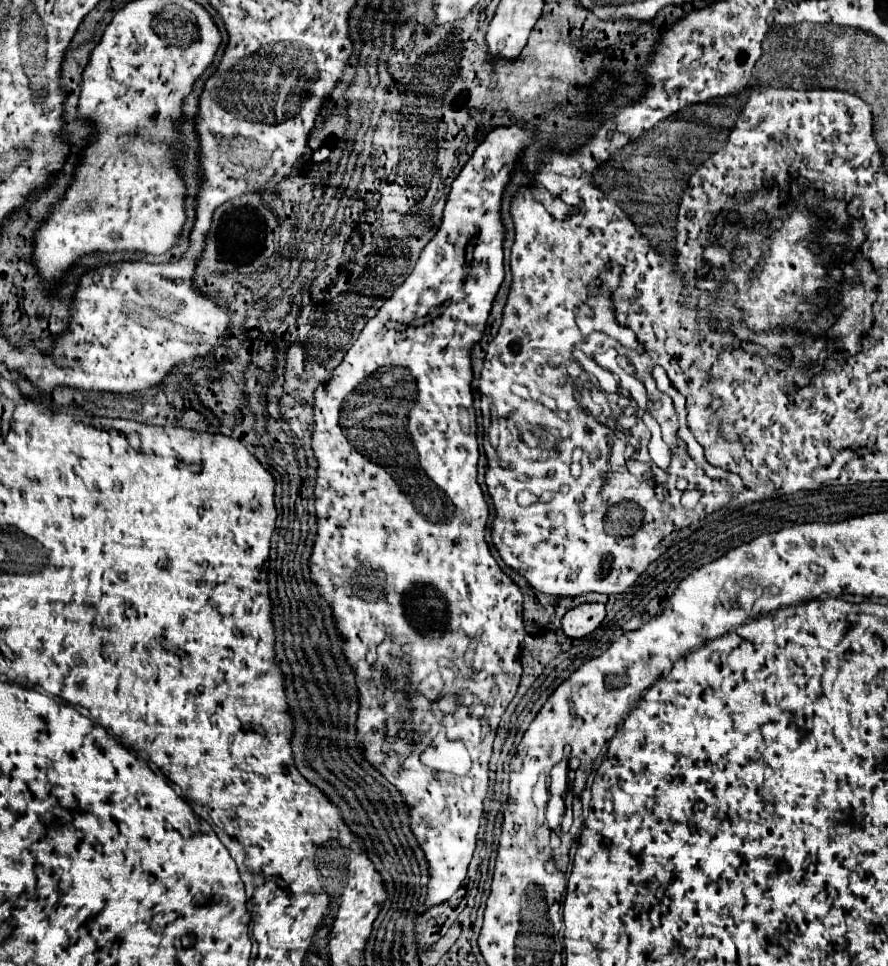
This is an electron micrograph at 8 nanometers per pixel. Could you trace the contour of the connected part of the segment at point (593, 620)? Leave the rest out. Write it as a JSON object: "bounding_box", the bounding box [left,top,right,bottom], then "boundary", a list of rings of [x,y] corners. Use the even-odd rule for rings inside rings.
{"bounding_box":[561,603,605,639],"boundary":[[[583,603],[577,605],[575,609],[567,611],[565,617],[561,619],[563,633],[571,639],[581,639],[595,631],[605,617],[605,605],[601,603]]]}

